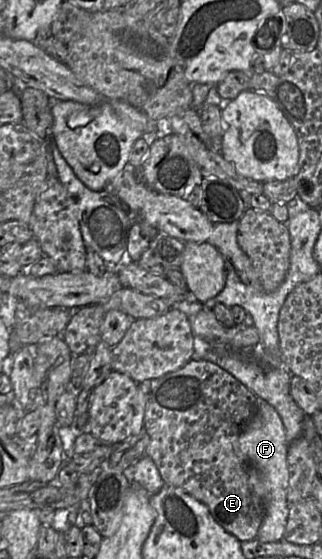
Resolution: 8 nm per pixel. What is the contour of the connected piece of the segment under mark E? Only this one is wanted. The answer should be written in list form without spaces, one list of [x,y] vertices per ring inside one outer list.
[[[191,359],[180,369],[166,374],[161,378],[146,380],[139,384],[145,400],[144,429],[150,437],[150,442],[145,450],[155,463],[165,485],[182,489],[207,506],[214,520],[228,533],[235,536],[240,542],[257,538],[259,528],[264,518],[262,499],[257,496],[251,487],[251,474],[255,472],[241,457],[238,449],[238,439],[244,426],[254,417],[258,408],[259,398],[246,386],[239,382],[230,373],[218,365],[207,360]]]

